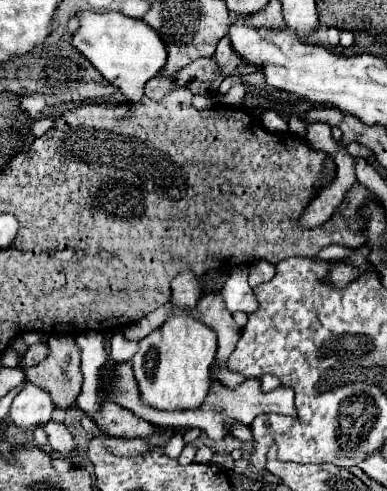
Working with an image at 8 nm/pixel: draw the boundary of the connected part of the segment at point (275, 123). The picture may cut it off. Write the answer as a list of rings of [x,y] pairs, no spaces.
[[[264,110],[261,112],[261,121],[264,128],[272,133],[284,133],[288,130],[287,121],[281,114],[274,110]]]

